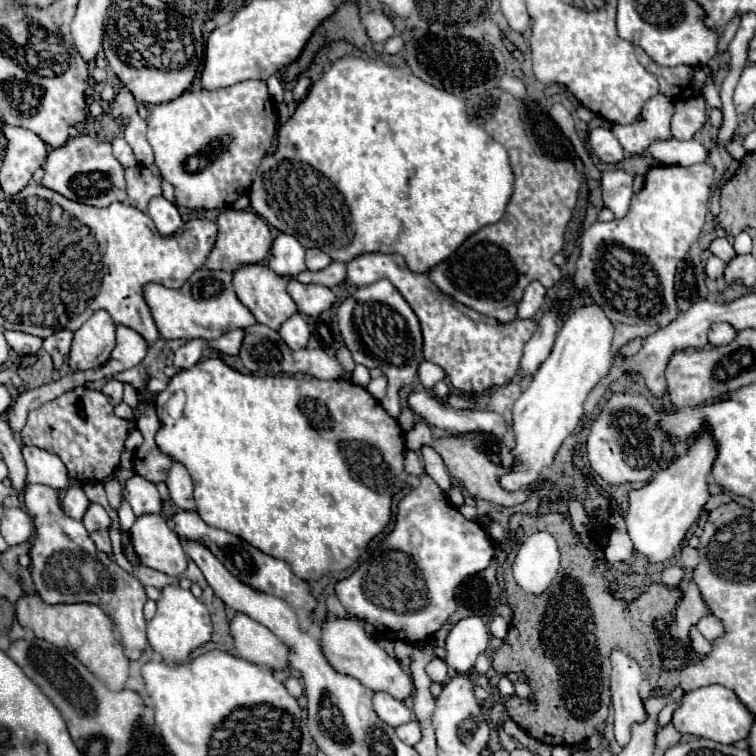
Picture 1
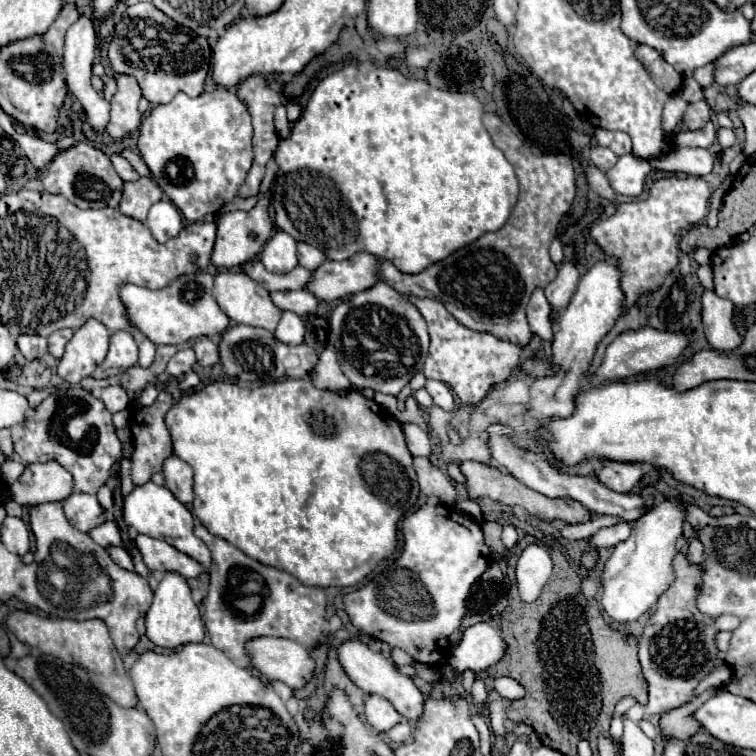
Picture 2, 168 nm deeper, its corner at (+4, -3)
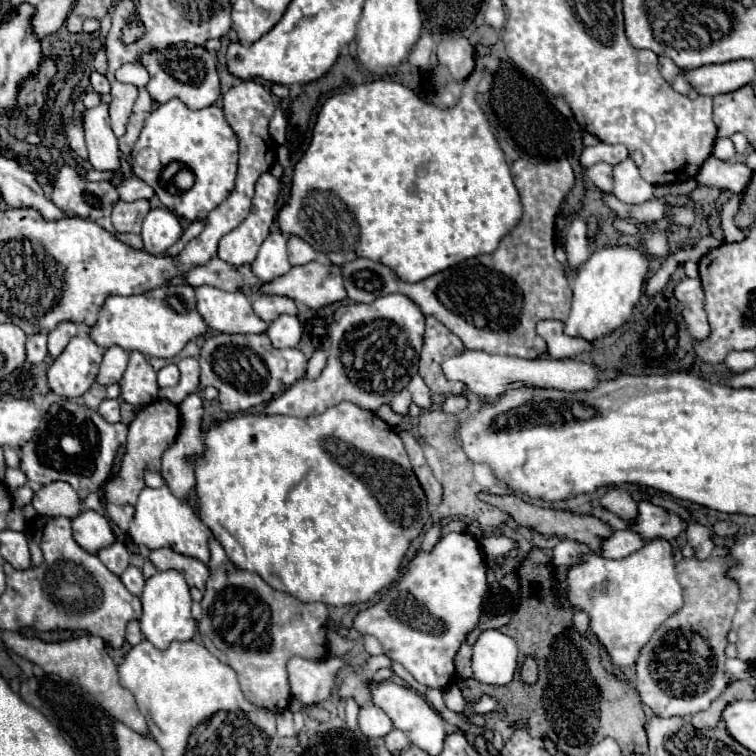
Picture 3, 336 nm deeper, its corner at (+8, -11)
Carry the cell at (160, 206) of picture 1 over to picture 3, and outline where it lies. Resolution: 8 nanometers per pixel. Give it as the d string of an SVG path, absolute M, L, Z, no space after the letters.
M150 209L142 227L142 241L148 253L160 255L172 247L182 235L182 227L178 217L170 209Z

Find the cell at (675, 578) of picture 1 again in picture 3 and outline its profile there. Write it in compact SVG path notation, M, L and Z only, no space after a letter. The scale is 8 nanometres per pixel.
M716 547L704 561L694 557L682 559L676 571L682 571L680 583L684 587L684 607L668 617L652 639L642 647L636 661L636 689L644 705L660 717L688 717L710 707L710 703L724 691L728 677L724 671L726 635L738 605L738 585L726 577L732 565L726 557L728 549Z

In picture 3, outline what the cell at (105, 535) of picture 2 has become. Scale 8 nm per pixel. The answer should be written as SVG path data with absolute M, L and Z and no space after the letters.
M112 543L100 549L96 555L114 575L120 575L128 567L128 559L130 559L130 553L122 543Z

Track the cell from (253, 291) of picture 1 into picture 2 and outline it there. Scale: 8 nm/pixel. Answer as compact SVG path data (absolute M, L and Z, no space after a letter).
M224 271L214 277L214 299L220 305L220 309L230 317L234 323L252 325L252 327L264 327L268 331L276 329L276 323L280 321L282 311L268 299L268 291L264 291L256 281L252 281L242 271Z

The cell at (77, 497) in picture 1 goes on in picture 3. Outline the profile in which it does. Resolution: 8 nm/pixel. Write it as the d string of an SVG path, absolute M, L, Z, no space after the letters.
M84 509L72 519L72 533L80 547L84 547L88 553L96 553L102 547L108 547L114 543L114 533L110 529L110 523L104 515Z

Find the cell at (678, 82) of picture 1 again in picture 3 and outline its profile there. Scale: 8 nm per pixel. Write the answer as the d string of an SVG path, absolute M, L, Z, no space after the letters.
M660 57L660 73L662 73L662 77L666 79L666 83L672 85L674 79L676 79L676 75L680 73L680 69L678 69L668 57Z

